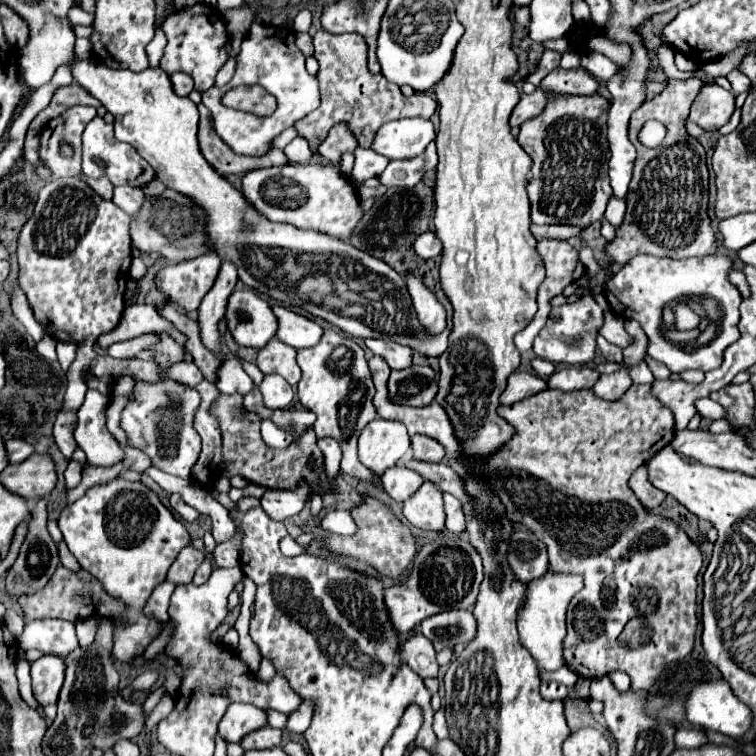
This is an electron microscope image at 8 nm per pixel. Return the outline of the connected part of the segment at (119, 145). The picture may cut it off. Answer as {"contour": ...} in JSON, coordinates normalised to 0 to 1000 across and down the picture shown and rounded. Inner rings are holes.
{"contour":[[[126,153],[112,167],[112,175],[110,175],[110,230],[118,233],[118,235],[142,233],[149,246],[163,246],[163,243],[171,243],[171,246],[192,246],[192,243],[197,243],[205,235],[202,222],[179,201],[176,193],[168,193],[168,190],[152,185],[149,167],[147,164],[139,164],[139,159],[134,153]],[[126,206],[128,209],[136,209],[136,214],[142,217],[139,225],[123,214]]]}

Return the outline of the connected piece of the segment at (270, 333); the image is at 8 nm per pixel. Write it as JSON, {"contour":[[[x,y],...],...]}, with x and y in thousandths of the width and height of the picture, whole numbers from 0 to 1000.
{"contour":[[[335,384],[308,386],[298,421],[316,458],[348,460],[366,442],[366,421],[358,405]]]}

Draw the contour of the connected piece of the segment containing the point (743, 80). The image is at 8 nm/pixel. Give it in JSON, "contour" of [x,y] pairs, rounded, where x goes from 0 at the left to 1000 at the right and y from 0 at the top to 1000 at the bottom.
{"contour":[[[970,93],[970,95],[964,95],[962,98],[962,106],[967,108],[967,122],[972,124],[972,127],[978,127],[978,124],[983,124],[983,122],[991,122],[991,114],[993,114],[993,106],[985,101],[985,98],[980,98],[978,93]]]}

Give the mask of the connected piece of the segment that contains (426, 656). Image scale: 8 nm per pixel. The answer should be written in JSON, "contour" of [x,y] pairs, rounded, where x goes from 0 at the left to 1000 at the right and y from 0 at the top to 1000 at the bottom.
{"contour":[[[549,839],[530,852],[530,870],[557,897],[578,897],[581,878],[575,873],[575,857],[560,839]]]}

